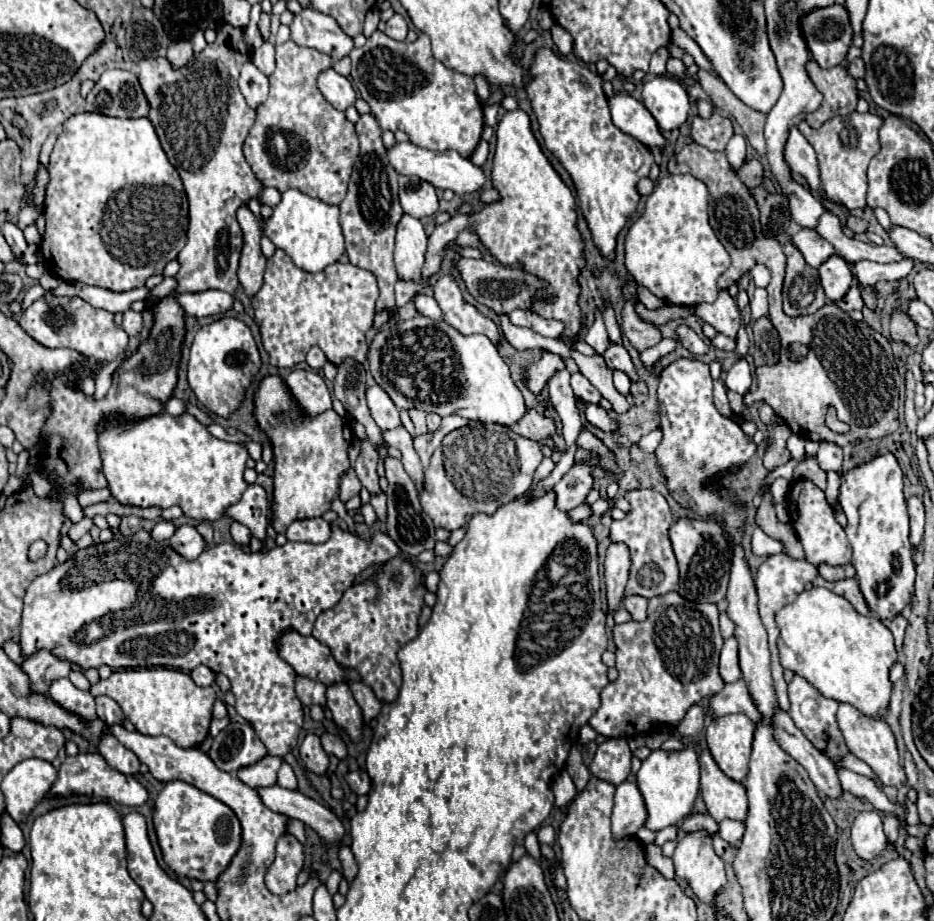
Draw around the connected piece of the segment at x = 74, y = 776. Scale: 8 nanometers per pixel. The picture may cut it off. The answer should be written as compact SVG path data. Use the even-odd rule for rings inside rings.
M79 753L75 757L67 757L61 763L59 777L49 789L47 797L69 797L69 795L93 795L107 801L117 801L119 805L127 807L139 807L147 801L145 787L135 777L113 771L99 753Z

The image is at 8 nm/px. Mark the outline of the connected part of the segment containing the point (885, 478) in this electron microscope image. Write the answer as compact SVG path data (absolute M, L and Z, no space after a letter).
M893 453L877 455L841 475L839 505L847 515L847 539L853 547L853 567L861 593L881 621L901 613L913 597L915 565L909 543L909 515L903 497L903 471Z

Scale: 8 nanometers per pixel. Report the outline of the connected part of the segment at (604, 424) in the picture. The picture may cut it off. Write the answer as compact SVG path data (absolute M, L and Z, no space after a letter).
M587 403L587 421L597 425L603 431L615 431L617 429L617 423L605 413L605 409L601 409L599 405L593 405L593 403Z

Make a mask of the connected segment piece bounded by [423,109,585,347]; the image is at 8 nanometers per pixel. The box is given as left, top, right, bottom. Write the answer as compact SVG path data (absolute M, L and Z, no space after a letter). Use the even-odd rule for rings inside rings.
M517 109L505 113L497 127L497 149L493 157L491 181L499 191L499 201L487 203L473 215L453 215L447 223L435 227L433 235L429 237L423 275L431 277L439 269L445 255L443 249L457 237L457 233L465 229L473 231L499 263L521 263L525 273L531 273L547 283L545 289L535 293L531 311L543 319L561 321L565 331L559 339L571 347L581 329L581 309L577 303L581 285L577 279L585 267L585 243L577 229L575 197L543 155L537 139L531 133L529 115L525 111ZM549 297L555 297L555 301L547 303Z

